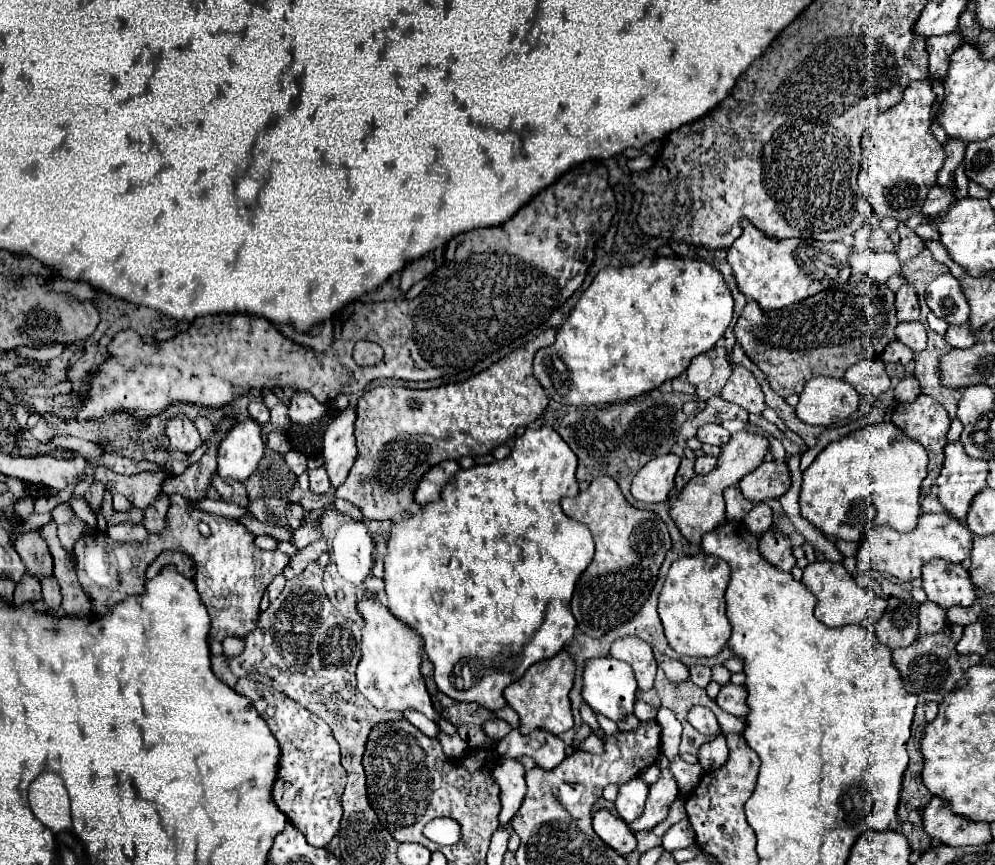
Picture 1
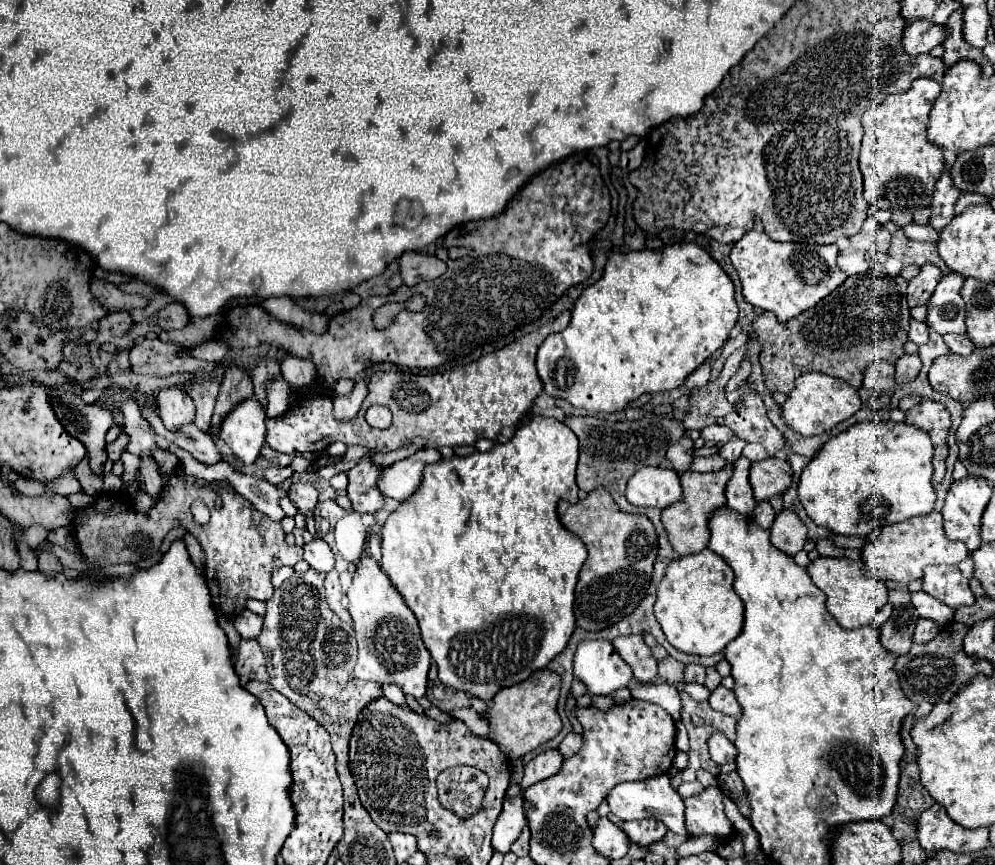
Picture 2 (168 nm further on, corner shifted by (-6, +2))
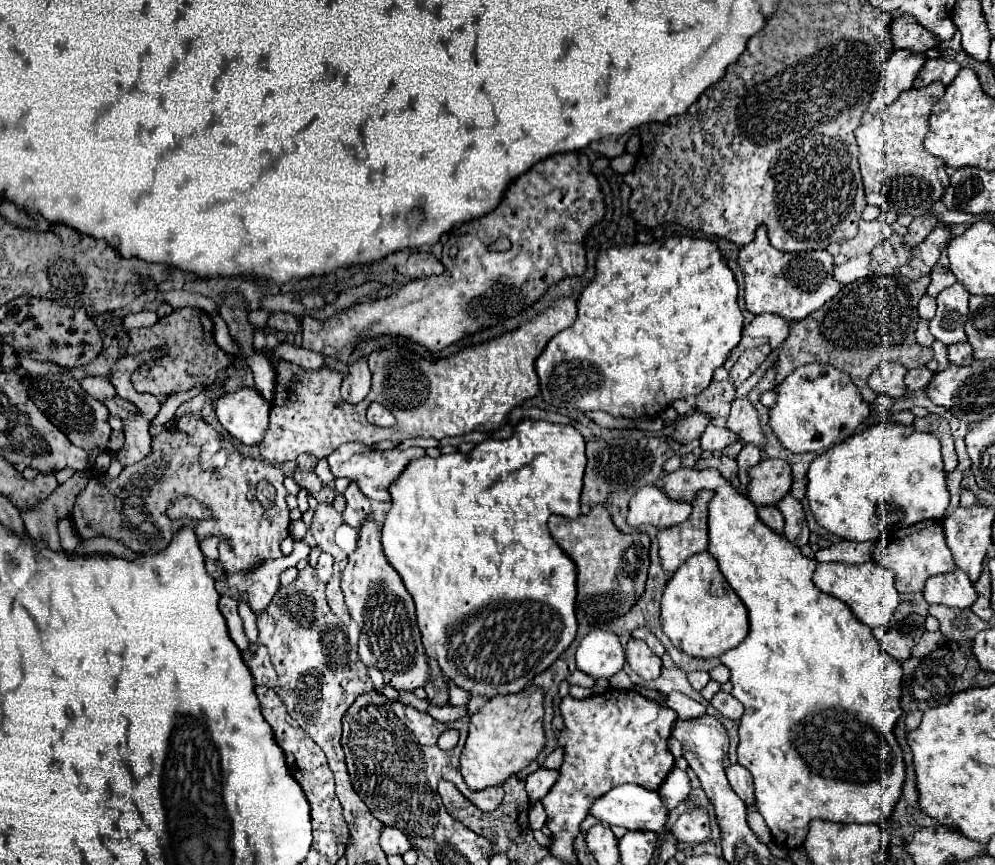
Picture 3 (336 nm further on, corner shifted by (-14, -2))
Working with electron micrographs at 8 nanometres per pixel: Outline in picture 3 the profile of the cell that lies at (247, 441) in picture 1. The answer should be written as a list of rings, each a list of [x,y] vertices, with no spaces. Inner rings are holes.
[[[239,387],[217,399],[215,413],[221,425],[243,445],[257,445],[267,431],[269,407],[257,389]]]

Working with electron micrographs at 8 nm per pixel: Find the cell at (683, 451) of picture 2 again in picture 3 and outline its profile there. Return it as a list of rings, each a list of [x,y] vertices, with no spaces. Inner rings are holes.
[[[693,411],[693,415],[687,415],[687,417],[679,419],[677,429],[675,429],[675,441],[689,443],[689,441],[701,437],[701,433],[705,431],[705,427],[709,423],[711,423],[711,417],[707,417],[705,413]]]

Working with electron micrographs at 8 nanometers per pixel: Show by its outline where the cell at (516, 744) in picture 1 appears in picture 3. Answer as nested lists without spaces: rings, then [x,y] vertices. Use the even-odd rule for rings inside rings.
[[[541,767],[527,777],[525,791],[531,801],[541,801],[547,795],[547,791],[553,787],[555,781],[557,781],[557,771],[547,771]]]

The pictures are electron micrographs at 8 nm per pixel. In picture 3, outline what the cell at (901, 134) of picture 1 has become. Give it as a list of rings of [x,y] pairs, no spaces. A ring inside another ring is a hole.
[[[935,81],[921,89],[903,91],[889,107],[855,129],[859,145],[859,167],[865,189],[865,201],[877,205],[883,211],[925,215],[929,207],[941,199],[949,185],[949,175],[937,157],[931,157],[923,149],[923,139],[929,131],[931,107],[943,97],[945,85]]]

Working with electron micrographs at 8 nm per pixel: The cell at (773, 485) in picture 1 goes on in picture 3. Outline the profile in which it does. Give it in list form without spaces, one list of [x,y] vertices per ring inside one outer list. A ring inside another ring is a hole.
[[[763,459],[749,471],[745,495],[755,505],[777,505],[791,489],[791,465],[783,459]]]

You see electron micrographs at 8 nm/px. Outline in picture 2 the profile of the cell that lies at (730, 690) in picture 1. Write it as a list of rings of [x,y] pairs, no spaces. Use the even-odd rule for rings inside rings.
[[[719,685],[711,697],[709,697],[709,703],[713,709],[725,713],[725,715],[731,715],[731,717],[741,717],[741,705],[735,701],[735,693],[733,689],[727,689],[723,685]]]

